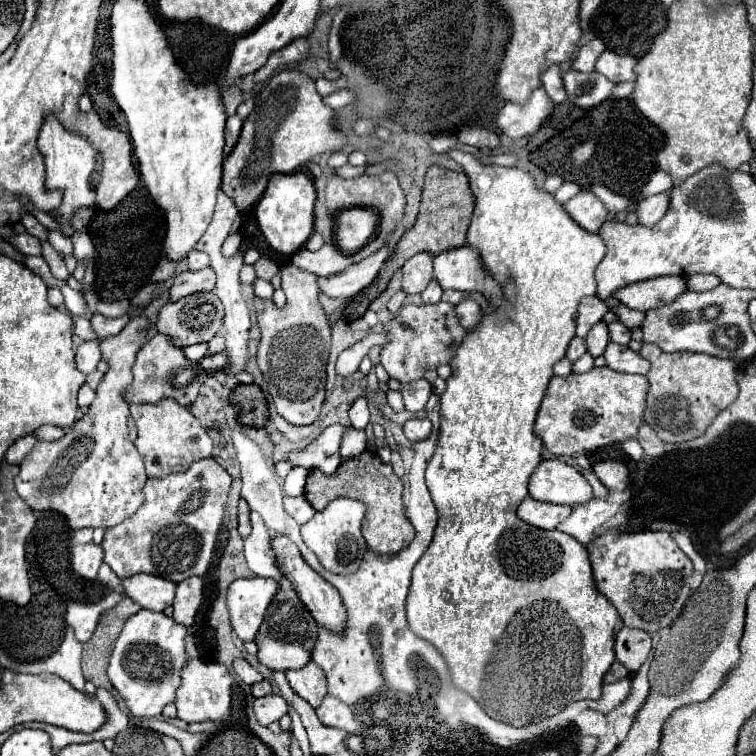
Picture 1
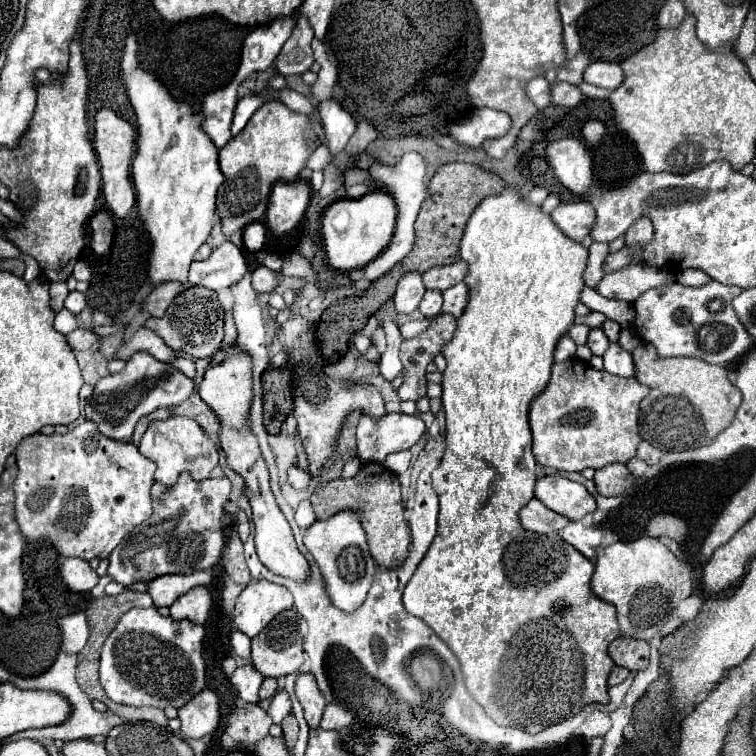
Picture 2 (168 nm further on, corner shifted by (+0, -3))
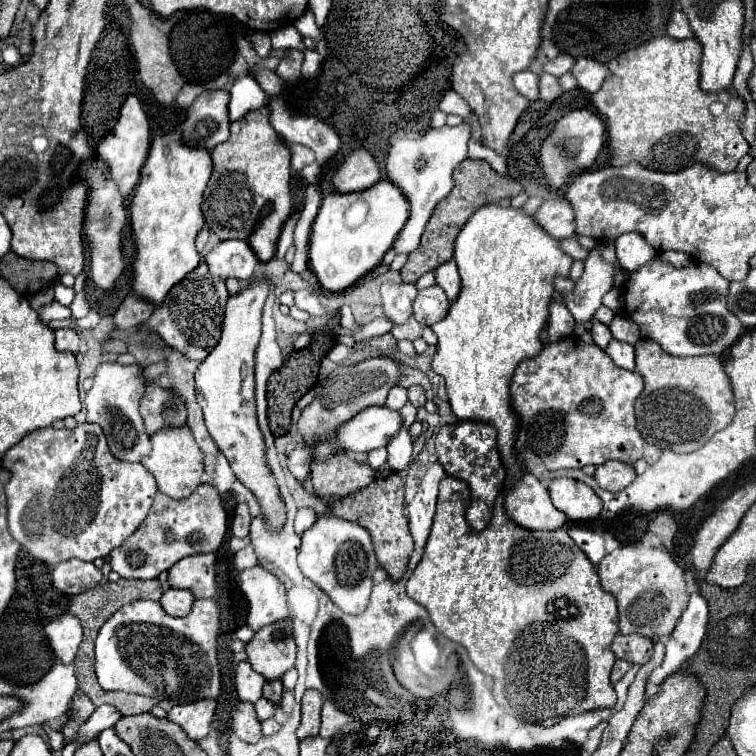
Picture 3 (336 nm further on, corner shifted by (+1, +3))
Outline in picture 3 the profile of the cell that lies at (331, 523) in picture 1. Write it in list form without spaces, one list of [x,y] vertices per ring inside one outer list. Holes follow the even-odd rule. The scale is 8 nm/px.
[[[319,516],[317,522],[303,532],[303,544],[299,548],[299,568],[313,580],[343,612],[361,614],[367,608],[373,572],[379,568],[371,546],[371,536],[359,524],[347,522],[337,516]]]

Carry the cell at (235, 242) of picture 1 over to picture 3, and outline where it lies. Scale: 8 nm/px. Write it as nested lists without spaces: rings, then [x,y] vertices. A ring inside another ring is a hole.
[[[225,240],[215,250],[205,256],[211,274],[219,278],[235,276],[239,280],[249,280],[255,266],[259,264],[257,254],[253,254],[249,242],[245,240]]]

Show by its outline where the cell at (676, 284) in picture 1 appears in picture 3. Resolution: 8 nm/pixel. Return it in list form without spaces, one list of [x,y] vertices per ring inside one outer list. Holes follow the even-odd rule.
[[[591,248],[585,258],[585,270],[575,282],[571,294],[565,294],[563,300],[571,310],[575,322],[589,322],[595,310],[602,305],[602,298],[613,286],[615,266],[605,262],[599,256],[599,248]]]

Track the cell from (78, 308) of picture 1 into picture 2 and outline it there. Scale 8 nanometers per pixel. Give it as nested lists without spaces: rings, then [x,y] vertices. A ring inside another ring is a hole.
[[[58,314],[56,316],[56,320],[54,320],[54,328],[58,330],[58,332],[62,332],[62,334],[70,334],[74,328],[78,328],[78,320],[76,320],[76,316],[74,314]]]

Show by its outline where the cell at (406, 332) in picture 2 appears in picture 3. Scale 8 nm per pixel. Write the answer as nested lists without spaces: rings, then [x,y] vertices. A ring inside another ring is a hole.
[[[449,260],[449,262],[445,262],[443,266],[439,266],[439,268],[435,270],[435,280],[437,280],[437,284],[449,294],[449,300],[451,300],[451,302],[459,296],[461,278],[459,278],[455,260]]]

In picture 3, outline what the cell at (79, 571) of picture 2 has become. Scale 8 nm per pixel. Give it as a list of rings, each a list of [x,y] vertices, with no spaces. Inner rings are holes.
[[[83,560],[61,562],[51,572],[53,586],[67,596],[75,596],[75,594],[81,594],[81,592],[97,586],[97,582],[101,578],[103,578],[101,570],[95,568],[95,564],[89,564]]]

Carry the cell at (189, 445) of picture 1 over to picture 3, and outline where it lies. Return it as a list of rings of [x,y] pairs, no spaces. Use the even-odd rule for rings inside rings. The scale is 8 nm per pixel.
[[[189,426],[161,430],[151,436],[151,444],[153,444],[153,450],[149,456],[145,456],[141,460],[141,464],[155,476],[159,492],[163,492],[175,500],[189,498],[193,494],[193,490],[201,484],[201,474],[205,470],[205,456],[199,450]]]

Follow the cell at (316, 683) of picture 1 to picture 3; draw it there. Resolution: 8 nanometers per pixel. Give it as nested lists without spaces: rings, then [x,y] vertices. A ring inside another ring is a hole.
[[[307,690],[303,694],[301,702],[301,724],[297,728],[297,738],[311,738],[319,734],[319,724],[321,724],[321,706],[323,706],[323,696],[317,690]]]

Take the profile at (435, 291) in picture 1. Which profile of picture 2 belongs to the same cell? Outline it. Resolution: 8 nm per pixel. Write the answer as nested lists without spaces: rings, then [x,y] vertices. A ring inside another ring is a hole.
[[[426,290],[422,302],[420,302],[420,312],[430,318],[430,316],[436,316],[440,314],[442,310],[442,292],[438,290]]]

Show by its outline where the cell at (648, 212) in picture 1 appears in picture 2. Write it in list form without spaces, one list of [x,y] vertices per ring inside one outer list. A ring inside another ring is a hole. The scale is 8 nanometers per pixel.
[[[640,216],[628,230],[626,230],[626,244],[632,246],[632,244],[648,244],[652,240],[652,224],[650,224],[650,218],[644,218]]]

